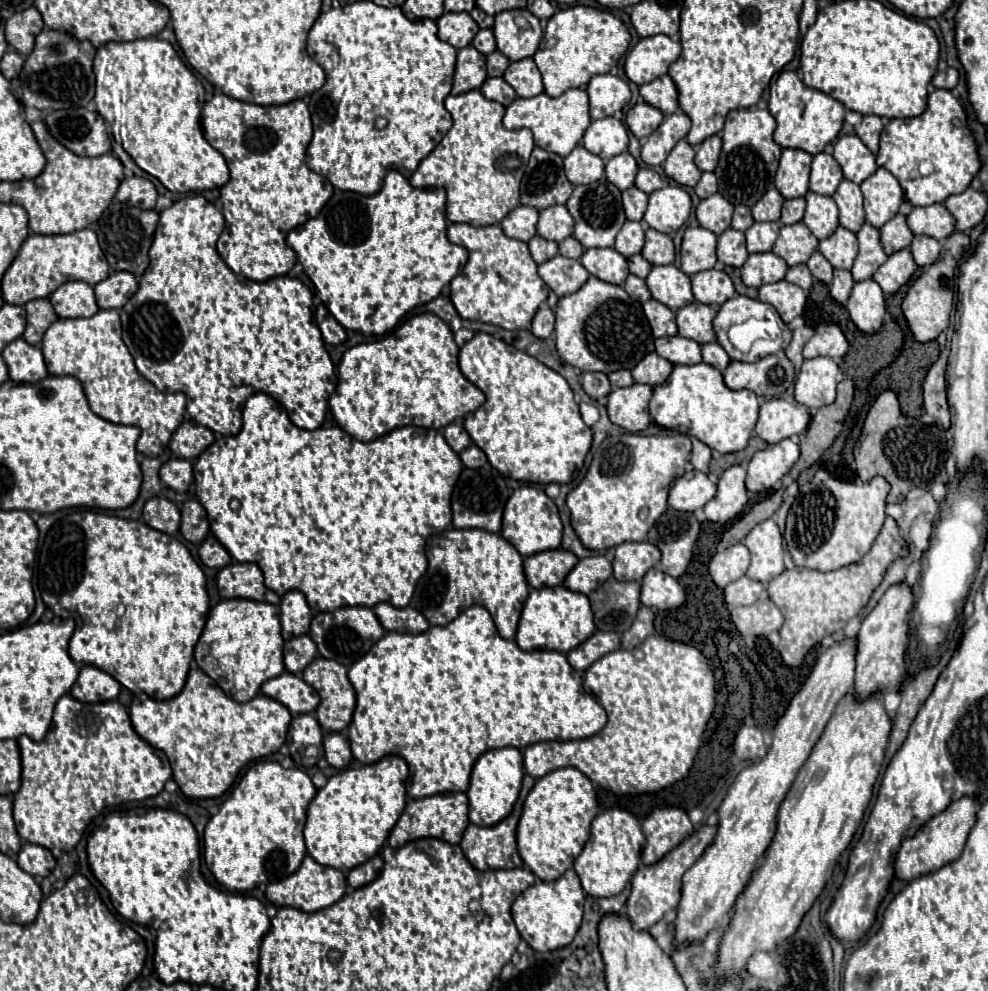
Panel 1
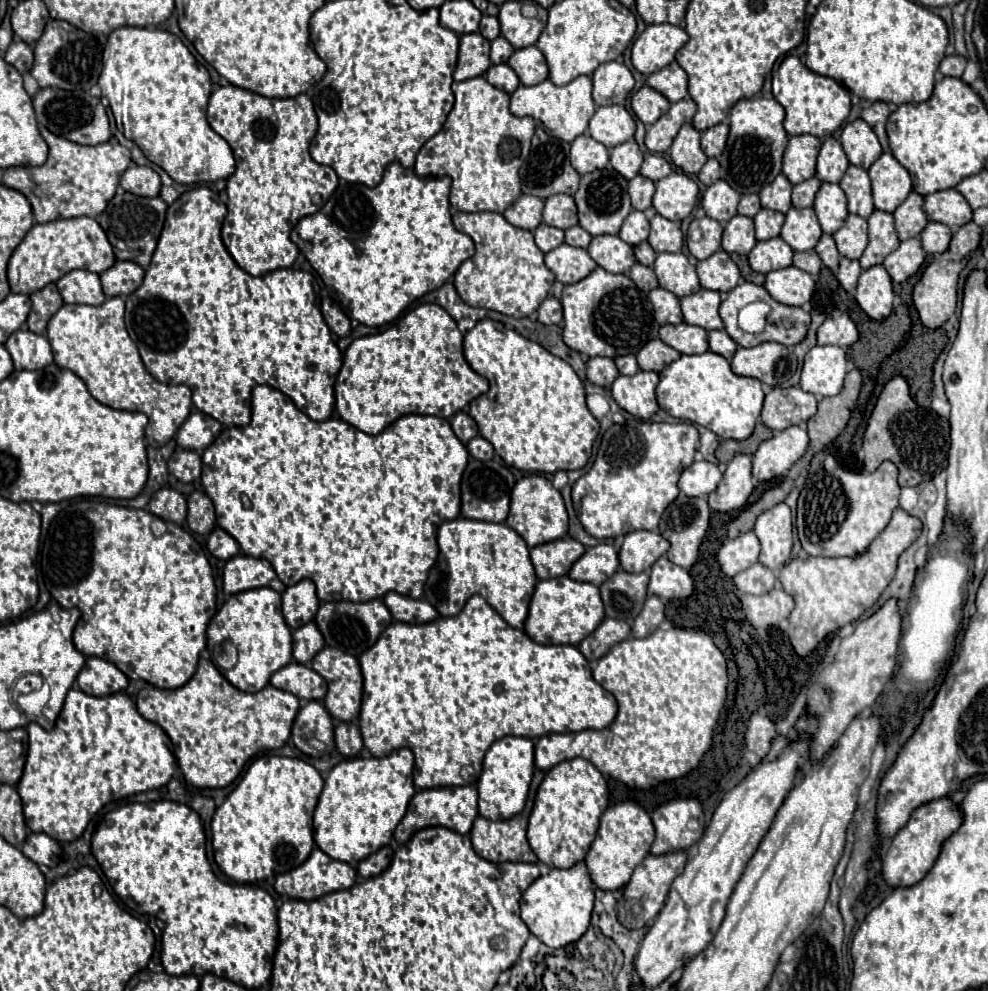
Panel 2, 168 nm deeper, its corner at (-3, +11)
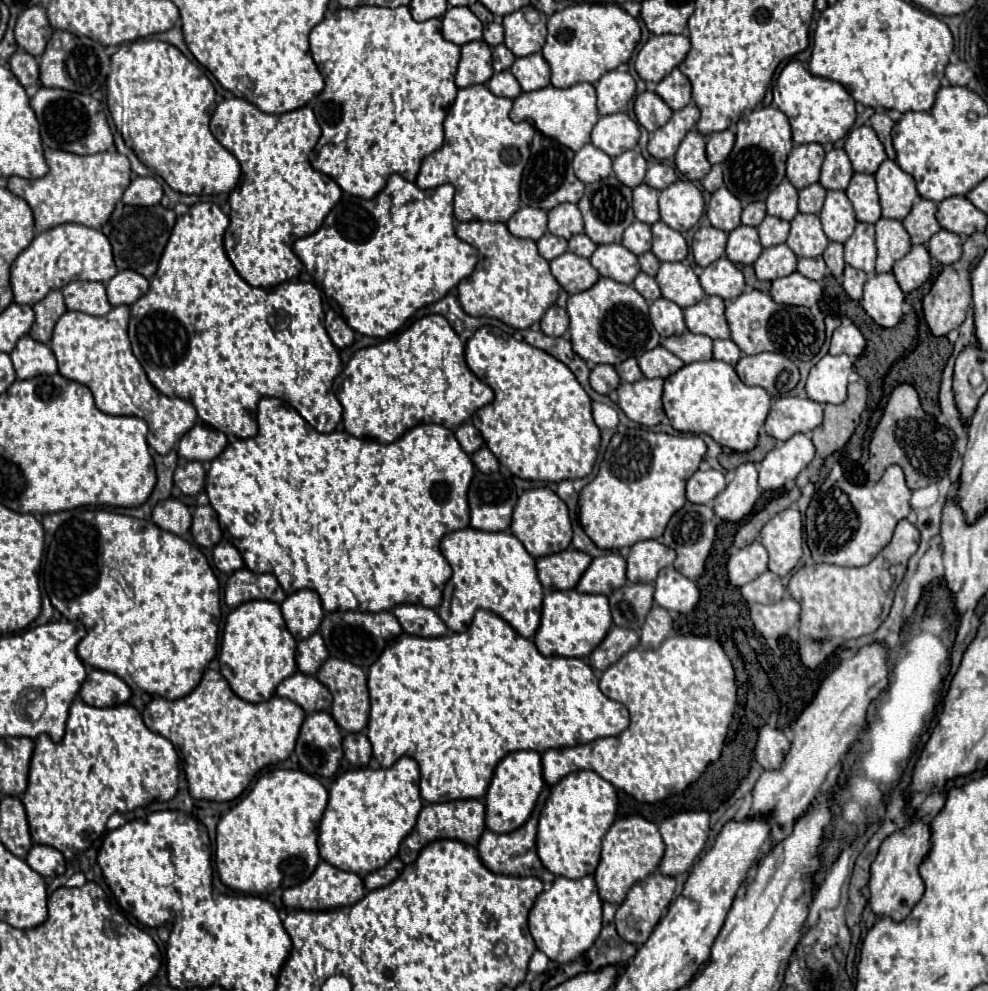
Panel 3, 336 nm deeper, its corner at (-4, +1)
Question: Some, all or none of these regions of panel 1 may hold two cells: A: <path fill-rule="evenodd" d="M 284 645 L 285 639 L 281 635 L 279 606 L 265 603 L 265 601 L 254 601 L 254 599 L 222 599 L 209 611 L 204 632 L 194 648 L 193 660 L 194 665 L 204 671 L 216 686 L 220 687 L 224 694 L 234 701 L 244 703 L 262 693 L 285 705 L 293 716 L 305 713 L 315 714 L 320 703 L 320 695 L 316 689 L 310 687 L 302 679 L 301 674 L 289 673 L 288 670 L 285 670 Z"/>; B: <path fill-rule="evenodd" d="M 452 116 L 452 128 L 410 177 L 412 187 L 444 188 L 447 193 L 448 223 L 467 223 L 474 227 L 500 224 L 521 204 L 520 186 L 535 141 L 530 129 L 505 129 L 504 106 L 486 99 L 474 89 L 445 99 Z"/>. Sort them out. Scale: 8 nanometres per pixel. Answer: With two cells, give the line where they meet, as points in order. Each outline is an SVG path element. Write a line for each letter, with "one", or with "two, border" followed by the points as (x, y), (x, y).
A: two, border (285, 670), (272, 678), (268, 678), (260, 686), (261, 692)
B: one

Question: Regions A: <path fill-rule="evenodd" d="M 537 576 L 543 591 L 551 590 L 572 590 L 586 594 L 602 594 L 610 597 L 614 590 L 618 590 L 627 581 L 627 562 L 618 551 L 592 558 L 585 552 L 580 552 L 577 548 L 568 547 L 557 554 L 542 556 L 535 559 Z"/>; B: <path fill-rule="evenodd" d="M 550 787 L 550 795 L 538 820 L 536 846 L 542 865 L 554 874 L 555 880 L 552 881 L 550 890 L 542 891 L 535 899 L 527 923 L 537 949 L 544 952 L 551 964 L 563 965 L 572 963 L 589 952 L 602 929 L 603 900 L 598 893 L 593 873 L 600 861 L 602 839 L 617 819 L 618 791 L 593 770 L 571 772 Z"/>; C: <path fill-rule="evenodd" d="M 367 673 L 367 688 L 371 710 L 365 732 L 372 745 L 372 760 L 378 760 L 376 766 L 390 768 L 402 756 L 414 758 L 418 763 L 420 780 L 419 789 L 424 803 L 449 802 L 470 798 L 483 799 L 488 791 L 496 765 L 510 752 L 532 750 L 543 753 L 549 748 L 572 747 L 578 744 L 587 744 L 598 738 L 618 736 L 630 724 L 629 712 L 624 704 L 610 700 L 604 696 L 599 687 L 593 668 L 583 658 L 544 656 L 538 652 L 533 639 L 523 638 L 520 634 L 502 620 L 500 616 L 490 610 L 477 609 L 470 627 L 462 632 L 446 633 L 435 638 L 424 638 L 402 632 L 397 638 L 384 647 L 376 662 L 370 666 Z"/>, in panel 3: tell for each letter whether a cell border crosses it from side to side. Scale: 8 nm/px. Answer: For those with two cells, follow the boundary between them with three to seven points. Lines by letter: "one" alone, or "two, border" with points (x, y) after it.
A: two, border (593, 559), (578, 578), (575, 588)
B: two, border (592, 875), (587, 873), (579, 878), (570, 878), (563, 875), (555, 877)
C: one

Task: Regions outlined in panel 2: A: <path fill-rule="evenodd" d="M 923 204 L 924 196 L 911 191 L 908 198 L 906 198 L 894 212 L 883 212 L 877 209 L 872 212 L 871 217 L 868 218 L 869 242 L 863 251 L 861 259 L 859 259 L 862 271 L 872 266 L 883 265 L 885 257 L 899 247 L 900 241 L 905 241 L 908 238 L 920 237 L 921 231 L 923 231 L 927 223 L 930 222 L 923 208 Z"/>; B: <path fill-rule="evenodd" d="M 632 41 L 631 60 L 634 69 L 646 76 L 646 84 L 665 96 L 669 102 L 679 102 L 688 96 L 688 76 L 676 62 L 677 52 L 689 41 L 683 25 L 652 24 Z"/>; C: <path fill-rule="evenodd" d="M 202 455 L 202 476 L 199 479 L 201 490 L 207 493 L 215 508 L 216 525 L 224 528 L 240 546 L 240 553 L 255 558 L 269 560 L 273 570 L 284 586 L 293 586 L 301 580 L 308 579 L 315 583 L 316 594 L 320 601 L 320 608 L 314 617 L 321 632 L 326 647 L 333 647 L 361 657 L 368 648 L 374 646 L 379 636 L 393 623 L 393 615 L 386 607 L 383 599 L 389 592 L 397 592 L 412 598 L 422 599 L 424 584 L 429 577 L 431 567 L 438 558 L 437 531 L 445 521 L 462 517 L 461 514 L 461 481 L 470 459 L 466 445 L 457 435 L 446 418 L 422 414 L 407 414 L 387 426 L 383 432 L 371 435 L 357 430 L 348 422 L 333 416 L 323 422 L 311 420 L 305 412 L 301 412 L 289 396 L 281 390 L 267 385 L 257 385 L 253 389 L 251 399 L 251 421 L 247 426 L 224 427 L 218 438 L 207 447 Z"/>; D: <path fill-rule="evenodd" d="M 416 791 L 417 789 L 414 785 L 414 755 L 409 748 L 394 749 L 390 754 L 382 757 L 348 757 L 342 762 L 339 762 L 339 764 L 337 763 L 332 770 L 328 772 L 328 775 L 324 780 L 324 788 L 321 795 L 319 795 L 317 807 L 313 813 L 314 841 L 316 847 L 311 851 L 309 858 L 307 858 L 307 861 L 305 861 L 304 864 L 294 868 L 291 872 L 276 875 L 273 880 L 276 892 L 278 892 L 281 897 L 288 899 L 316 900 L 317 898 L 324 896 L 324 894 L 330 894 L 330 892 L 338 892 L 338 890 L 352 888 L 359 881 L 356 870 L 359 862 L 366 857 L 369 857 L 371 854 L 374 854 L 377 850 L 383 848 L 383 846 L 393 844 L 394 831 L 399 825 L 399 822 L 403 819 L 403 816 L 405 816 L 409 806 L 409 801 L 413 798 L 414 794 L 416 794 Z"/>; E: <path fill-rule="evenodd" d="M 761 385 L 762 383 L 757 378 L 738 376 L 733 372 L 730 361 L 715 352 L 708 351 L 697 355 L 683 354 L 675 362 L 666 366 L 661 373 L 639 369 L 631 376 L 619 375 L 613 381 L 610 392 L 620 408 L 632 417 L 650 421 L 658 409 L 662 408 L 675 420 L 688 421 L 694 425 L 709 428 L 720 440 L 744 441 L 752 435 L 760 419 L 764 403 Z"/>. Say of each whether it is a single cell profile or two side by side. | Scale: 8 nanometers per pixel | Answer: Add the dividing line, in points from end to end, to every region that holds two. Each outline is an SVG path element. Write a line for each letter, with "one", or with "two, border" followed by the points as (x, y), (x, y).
A: two, border (892, 213), (894, 228), (900, 240)
B: two, border (675, 61), (671, 61), (646, 77)
C: two, border (382, 600), (380, 598), (373, 598), (364, 602), (346, 600), (320, 603)
D: two, border (316, 847), (318, 846), (330, 857), (346, 861), (356, 868)
E: two, border (659, 373), (659, 380), (655, 389), (655, 399), (660, 407)

